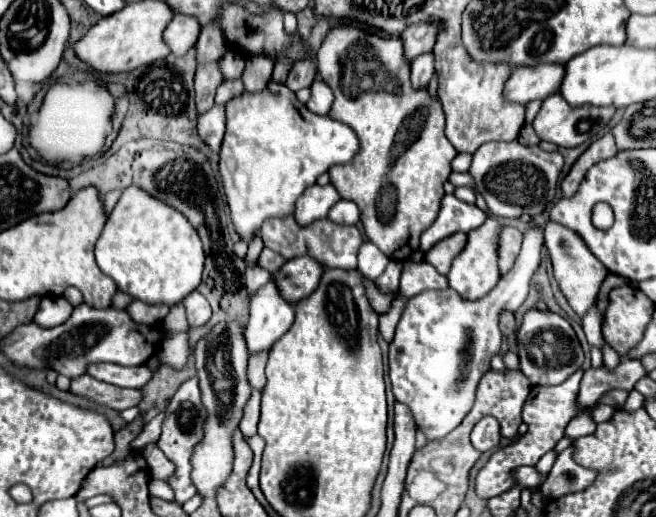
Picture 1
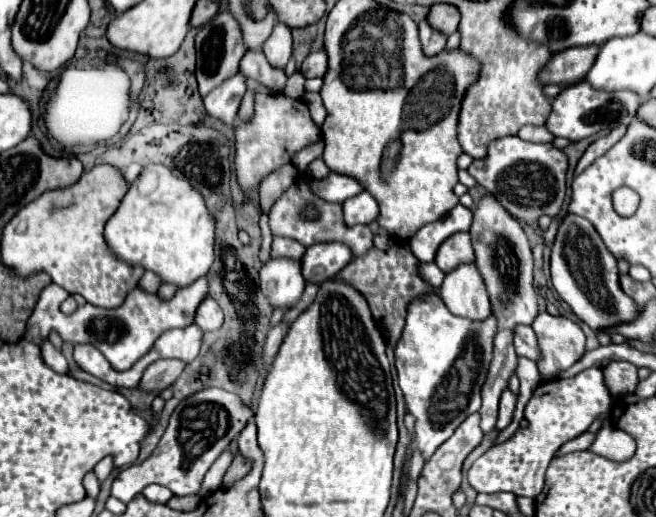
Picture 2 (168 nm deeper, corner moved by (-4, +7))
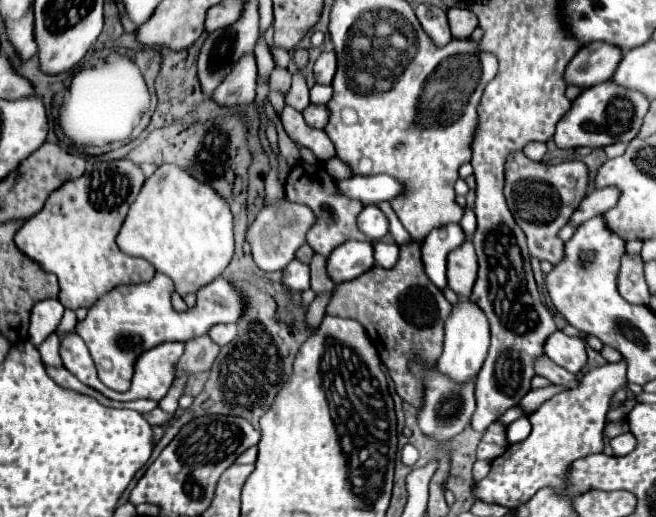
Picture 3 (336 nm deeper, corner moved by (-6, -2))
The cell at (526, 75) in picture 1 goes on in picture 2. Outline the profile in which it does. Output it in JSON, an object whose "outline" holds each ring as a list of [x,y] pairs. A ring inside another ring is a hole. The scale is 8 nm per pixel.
{"outline":[[[597,45],[569,47],[567,51],[559,51],[549,59],[547,67],[539,73],[539,81],[543,85],[579,83],[585,79],[587,71],[593,67],[597,53],[599,53]]]}

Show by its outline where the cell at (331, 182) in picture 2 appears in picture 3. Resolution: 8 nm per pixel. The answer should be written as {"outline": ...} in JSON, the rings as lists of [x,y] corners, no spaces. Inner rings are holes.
{"outline":[[[377,174],[377,176],[351,176],[347,180],[337,180],[337,190],[343,196],[349,196],[353,200],[359,200],[361,204],[379,204],[385,200],[391,200],[403,192],[403,186],[387,176],[387,174]]]}

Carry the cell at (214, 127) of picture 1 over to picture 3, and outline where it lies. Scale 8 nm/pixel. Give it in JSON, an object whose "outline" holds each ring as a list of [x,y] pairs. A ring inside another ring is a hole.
{"outline":[[[249,54],[235,64],[233,72],[217,86],[211,98],[223,108],[245,106],[253,102],[255,86],[257,86],[257,66],[255,56]]]}

